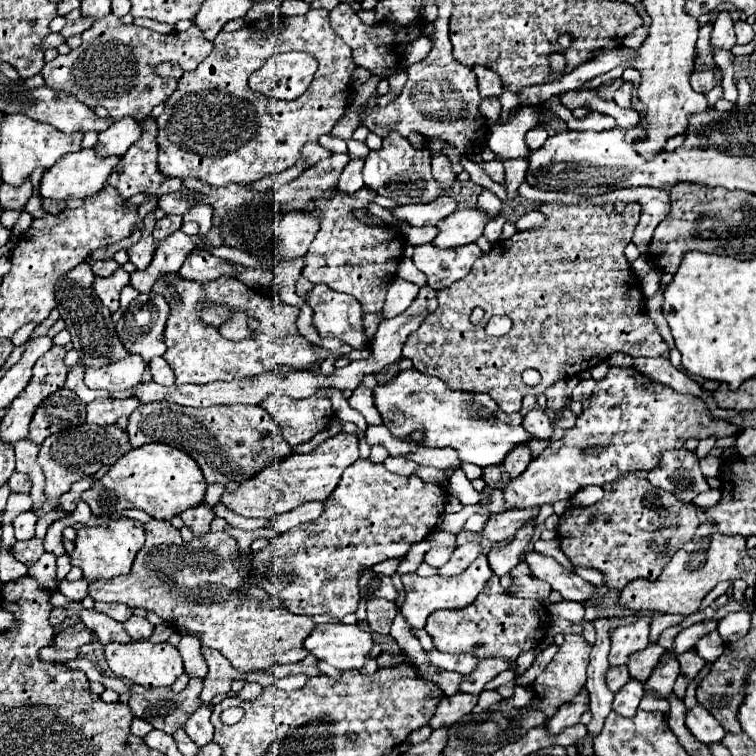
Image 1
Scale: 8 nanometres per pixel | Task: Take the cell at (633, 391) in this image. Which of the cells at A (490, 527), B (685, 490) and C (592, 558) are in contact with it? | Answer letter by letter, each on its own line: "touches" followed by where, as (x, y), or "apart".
A: touches (522, 508)
B: touches (659, 455)
C: touches (617, 477)

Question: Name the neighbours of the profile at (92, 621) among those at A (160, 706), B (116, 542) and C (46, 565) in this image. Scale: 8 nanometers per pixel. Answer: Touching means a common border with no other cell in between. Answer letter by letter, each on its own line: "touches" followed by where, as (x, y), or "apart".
A: apart
B: apart
C: apart

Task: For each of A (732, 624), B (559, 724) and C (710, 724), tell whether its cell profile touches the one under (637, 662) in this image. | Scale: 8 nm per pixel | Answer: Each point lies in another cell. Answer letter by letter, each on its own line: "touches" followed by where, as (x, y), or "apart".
A: apart
B: apart
C: apart

